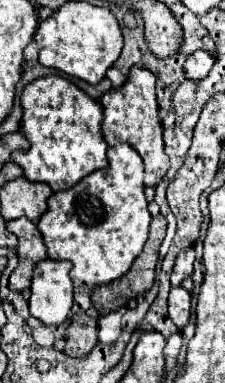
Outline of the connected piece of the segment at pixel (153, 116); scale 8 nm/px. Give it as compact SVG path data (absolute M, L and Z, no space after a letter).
M135 65L135 69L129 71L127 81L117 87L117 89L109 89L103 97L101 97L101 105L103 105L103 137L107 141L107 145L113 145L117 141L125 141L129 143L143 159L145 165L145 185L157 185L163 175L169 169L169 157L165 155L163 149L163 127L161 127L161 119L159 119L159 105L157 105L157 97L155 97L155 77L153 73L149 73L149 69L143 69L141 65Z

